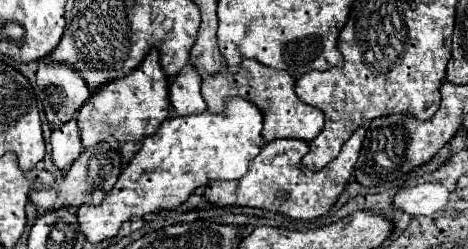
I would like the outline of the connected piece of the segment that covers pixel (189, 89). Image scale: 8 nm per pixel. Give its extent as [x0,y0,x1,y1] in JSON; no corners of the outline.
[170,65,206,115]

